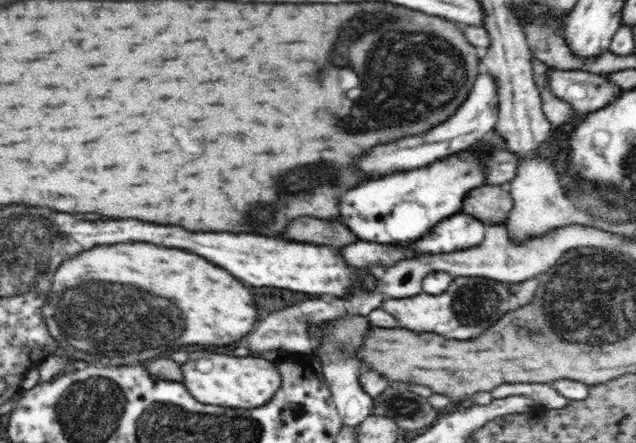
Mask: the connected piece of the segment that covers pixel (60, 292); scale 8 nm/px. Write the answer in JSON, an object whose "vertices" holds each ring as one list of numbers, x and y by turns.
{"vertices":[[150,242,96,246,66,260,54,272,41,311,47,329,59,344,61,353,81,364,97,363,112,368,145,363,148,358,156,358,162,350,168,352,182,344,230,344,252,332,256,324,254,298,248,288,244,288,232,274,186,250,162,248]]}

